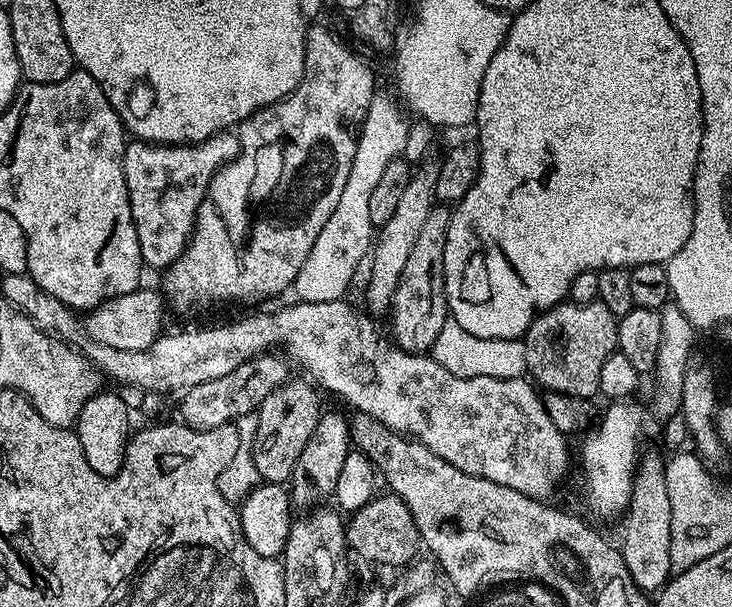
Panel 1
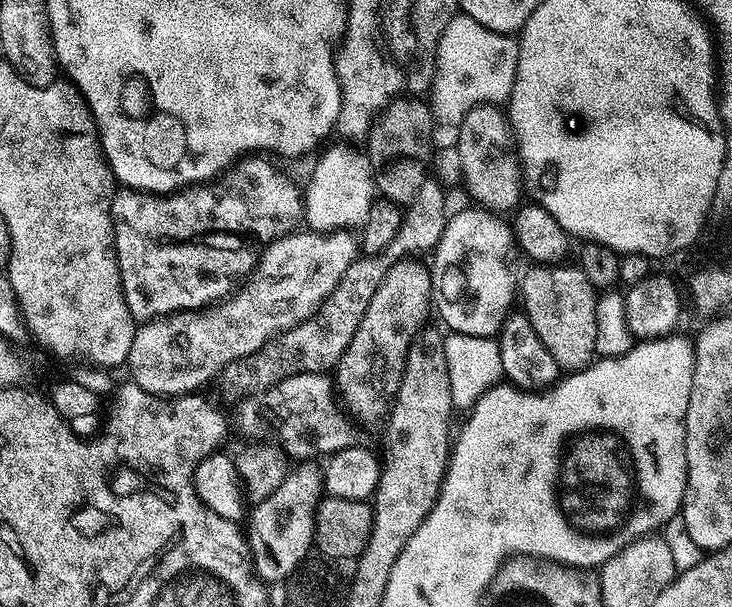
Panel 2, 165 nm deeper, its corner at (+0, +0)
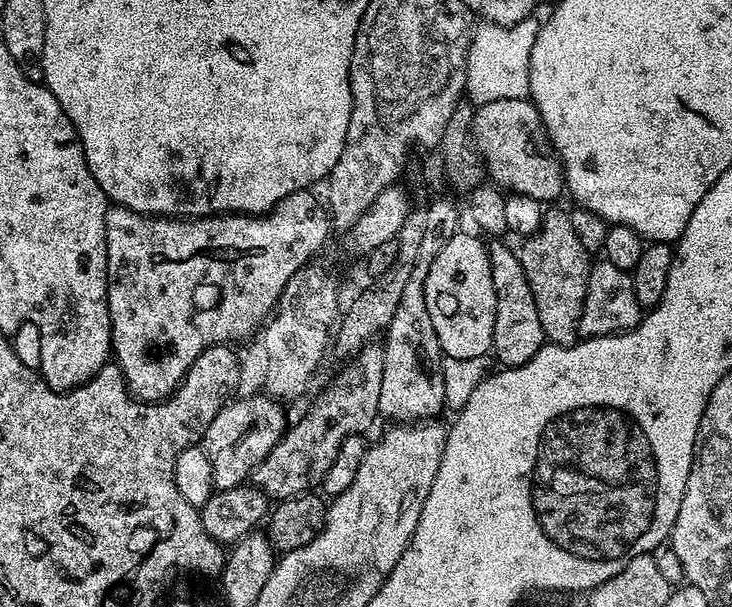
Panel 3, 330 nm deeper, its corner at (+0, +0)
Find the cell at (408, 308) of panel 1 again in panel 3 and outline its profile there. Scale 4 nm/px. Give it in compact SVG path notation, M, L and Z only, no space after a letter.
M373 342L364 345L355 356L347 361L348 364L328 384L328 389L312 404L312 409L305 414L304 420L289 427L280 437L278 446L266 454L264 461L252 471L251 483L259 488L273 501L289 500L291 496L302 496L319 489L326 478L326 470L338 458L338 446L346 442L346 438L367 433L371 426L380 416L380 399L382 398L382 362L384 350L379 343Z

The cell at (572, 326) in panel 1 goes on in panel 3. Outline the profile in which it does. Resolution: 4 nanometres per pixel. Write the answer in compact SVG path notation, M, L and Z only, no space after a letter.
M552 206L544 213L544 220L537 232L519 245L518 255L522 270L526 270L526 282L530 282L530 294L534 294L534 306L538 306L538 322L542 322L544 339L550 344L571 346L580 336L580 319L586 302L590 253L582 246L565 209Z

